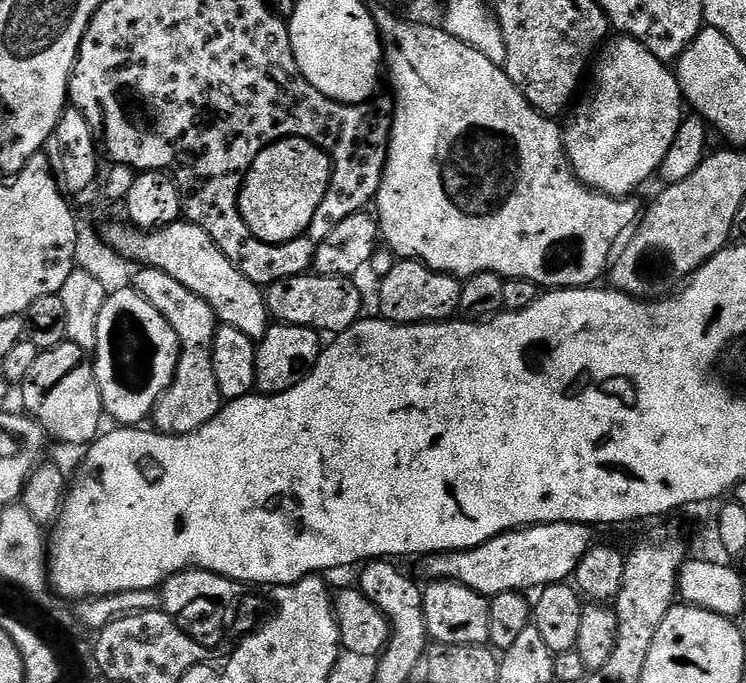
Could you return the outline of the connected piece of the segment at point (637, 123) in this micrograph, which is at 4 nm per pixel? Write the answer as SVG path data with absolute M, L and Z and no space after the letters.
M623 34L615 38L616 41L613 39L603 45L591 73L592 89L584 101L581 99L575 105L576 113L568 128L566 124L563 129L564 149L568 152L568 160L576 171L576 177L593 192L628 198L639 184L646 183L651 176L655 177L659 173L678 134L680 122L685 119L686 101L680 93L680 82L675 71L665 61L654 58L654 54L650 54L650 50L646 50L646 46L634 38Z

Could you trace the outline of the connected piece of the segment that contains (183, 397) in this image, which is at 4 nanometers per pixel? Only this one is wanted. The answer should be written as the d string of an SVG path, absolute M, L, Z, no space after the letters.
M141 267L135 273L134 287L178 334L180 339L180 361L174 382L167 394L156 403L154 413L155 427L166 436L189 436L206 426L222 407L222 397L218 390L218 378L214 376L212 343L216 337L218 321L214 310L198 294L186 290L182 282L174 282L170 274L157 268Z

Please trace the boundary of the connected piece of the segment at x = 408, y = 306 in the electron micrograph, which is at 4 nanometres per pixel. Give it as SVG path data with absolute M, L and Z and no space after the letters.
M397 259L380 284L380 312L392 324L439 324L460 311L463 283L457 277L435 272L417 260Z

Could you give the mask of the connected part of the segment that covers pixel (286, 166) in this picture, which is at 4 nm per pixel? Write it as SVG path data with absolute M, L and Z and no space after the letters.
M306 139L280 140L260 151L243 177L238 198L238 210L252 236L279 246L305 235L325 200L332 173L331 155Z

